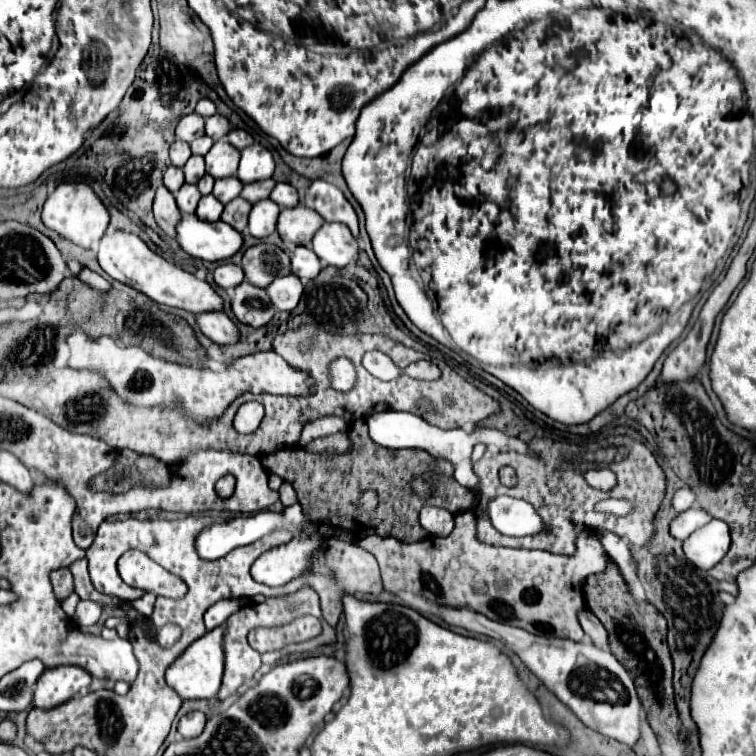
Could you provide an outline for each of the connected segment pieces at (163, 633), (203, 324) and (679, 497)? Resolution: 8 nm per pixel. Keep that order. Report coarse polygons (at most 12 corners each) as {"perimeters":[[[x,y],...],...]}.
{"perimeters":[[[164,626],[158,632],[162,646],[172,646],[180,636],[178,626]],[[204,312],[196,320],[216,344],[240,340],[236,324],[224,312]],[[688,486],[672,496],[672,508],[684,512],[694,506],[694,492]]]}

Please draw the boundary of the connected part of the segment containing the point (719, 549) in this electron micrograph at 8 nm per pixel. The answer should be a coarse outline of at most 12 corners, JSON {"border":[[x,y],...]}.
{"border":[[712,520],[684,540],[686,558],[714,568],[730,548],[730,530]]}

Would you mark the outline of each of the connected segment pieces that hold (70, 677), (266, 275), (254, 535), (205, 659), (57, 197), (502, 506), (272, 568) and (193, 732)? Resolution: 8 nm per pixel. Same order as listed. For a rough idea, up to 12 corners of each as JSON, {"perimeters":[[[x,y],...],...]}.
{"perimeters":[[[80,666],[48,668],[36,682],[34,706],[50,710],[88,688]],[[274,244],[244,252],[248,282],[266,288],[290,274],[290,258]],[[297,502],[282,514],[256,512],[216,522],[196,536],[200,558],[216,560],[276,528],[298,534]],[[224,628],[192,642],[166,668],[182,700],[214,698],[224,672]],[[64,182],[42,220],[82,248],[94,248],[110,214],[88,184]],[[496,496],[490,524],[506,536],[548,532],[530,503]],[[298,534],[252,564],[268,586],[294,580],[314,556],[320,534]],[[190,712],[180,718],[178,732],[182,738],[202,734],[206,716]]]}

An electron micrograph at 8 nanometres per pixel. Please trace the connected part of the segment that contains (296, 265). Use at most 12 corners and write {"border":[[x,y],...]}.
{"border":[[298,246],[292,256],[292,274],[302,282],[322,270],[310,248]]}

